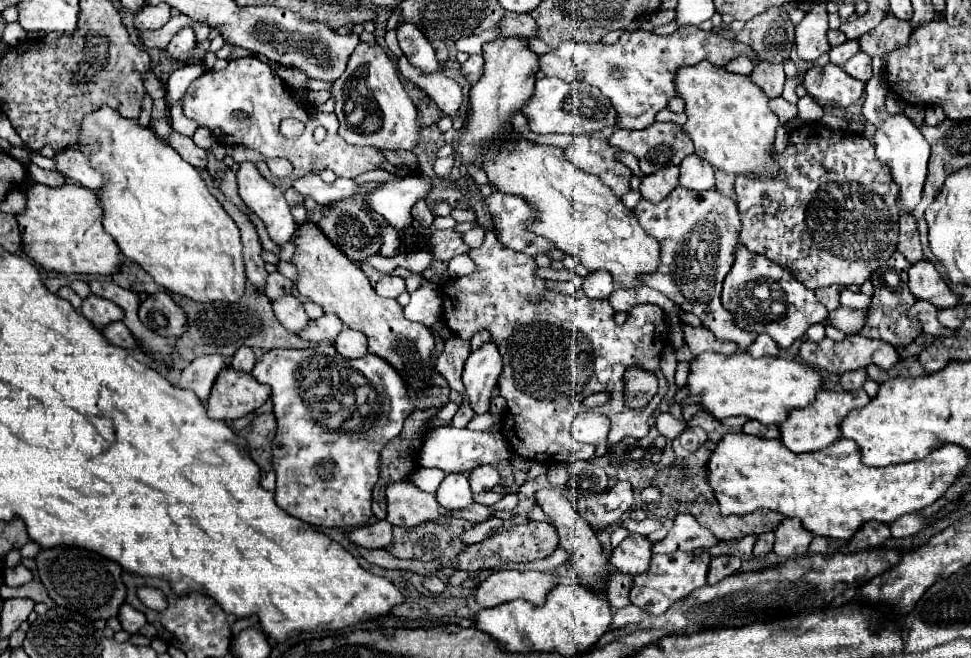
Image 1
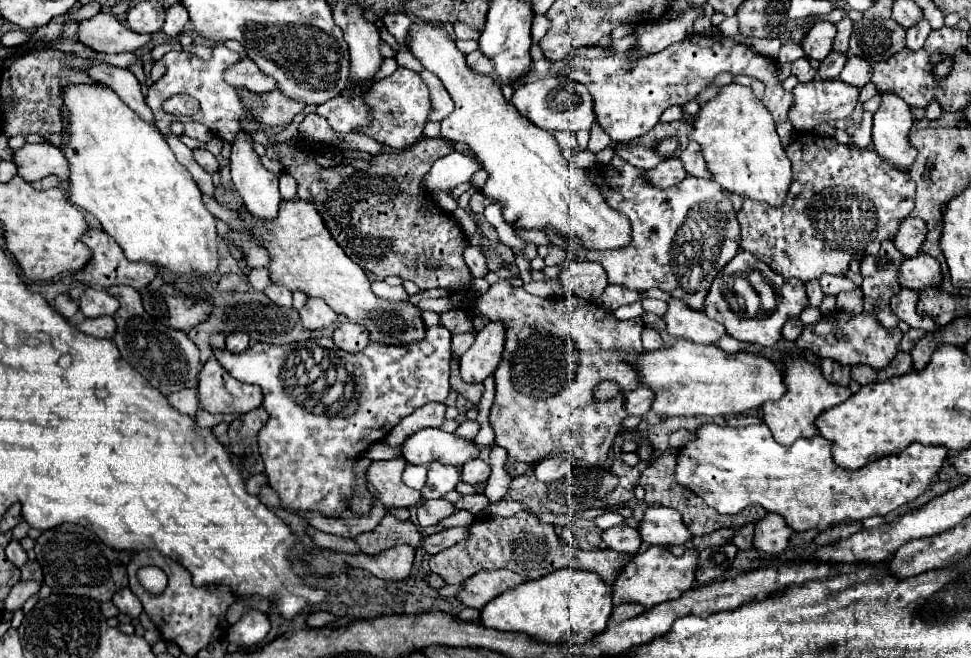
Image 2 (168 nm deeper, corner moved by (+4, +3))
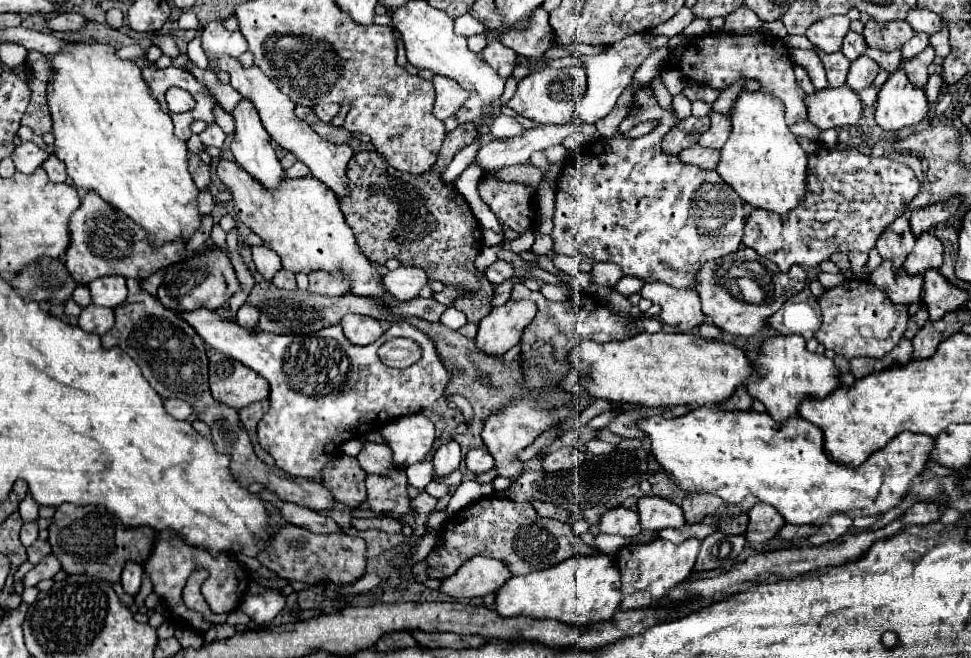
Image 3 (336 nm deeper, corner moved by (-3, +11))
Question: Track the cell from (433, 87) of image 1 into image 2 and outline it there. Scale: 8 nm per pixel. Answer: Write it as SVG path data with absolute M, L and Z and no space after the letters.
M423 70L421 78L429 86L429 92L431 92L431 106L433 106L433 110L429 114L429 120L441 122L443 118L447 118L453 112L455 104L453 104L449 92L445 90L445 86L441 84L441 80L435 74L431 74L429 70Z

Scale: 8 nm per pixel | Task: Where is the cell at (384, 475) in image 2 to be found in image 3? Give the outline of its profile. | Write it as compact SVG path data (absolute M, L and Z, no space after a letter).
M362 436L362 444L364 444L364 448L358 454L360 466L368 474L388 474L388 470L392 468L390 448L386 444L370 442L366 436Z

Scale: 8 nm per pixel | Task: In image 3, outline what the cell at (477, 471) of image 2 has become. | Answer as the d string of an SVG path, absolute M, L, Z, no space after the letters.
M470 448L466 454L466 466L474 474L482 474L494 468L494 458L486 448Z

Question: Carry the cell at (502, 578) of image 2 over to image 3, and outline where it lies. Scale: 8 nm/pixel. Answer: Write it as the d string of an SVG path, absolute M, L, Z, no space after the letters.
M474 556L466 560L454 576L442 580L438 590L452 598L486 596L490 592L496 592L510 576L510 570L502 562L494 558Z

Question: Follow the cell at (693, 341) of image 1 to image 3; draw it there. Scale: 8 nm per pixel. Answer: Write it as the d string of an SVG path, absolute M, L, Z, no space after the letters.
M644 284L640 290L642 298L650 300L652 304L660 304L662 312L660 318L664 324L674 328L676 332L692 332L706 320L700 310L700 300L698 294L692 288L676 290L670 288L668 284Z

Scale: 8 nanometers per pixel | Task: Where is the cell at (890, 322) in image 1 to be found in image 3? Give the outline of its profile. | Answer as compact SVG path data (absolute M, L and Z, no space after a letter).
M902 214L892 224L888 224L886 230L878 236L876 248L880 256L884 260L892 260L894 270L898 270L904 264L908 252L914 248L914 242L916 240L908 224L908 214Z

